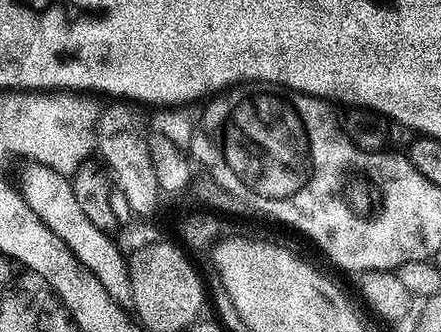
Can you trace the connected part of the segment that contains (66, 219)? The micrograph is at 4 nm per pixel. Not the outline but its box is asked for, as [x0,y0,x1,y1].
[17,160,131,304]

